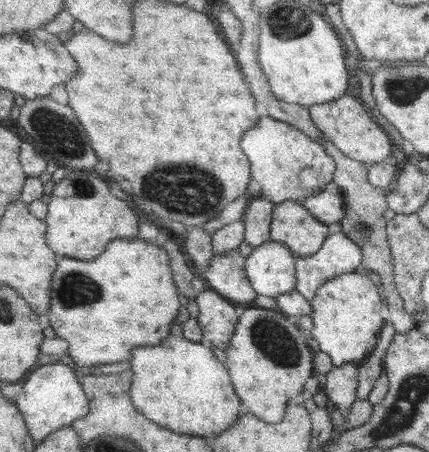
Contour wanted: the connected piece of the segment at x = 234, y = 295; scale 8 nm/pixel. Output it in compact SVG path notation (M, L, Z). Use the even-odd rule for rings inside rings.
M235 250L213 256L201 277L213 291L223 294L227 300L237 304L251 304L258 294L243 270L246 270L245 258L239 254L239 250Z

